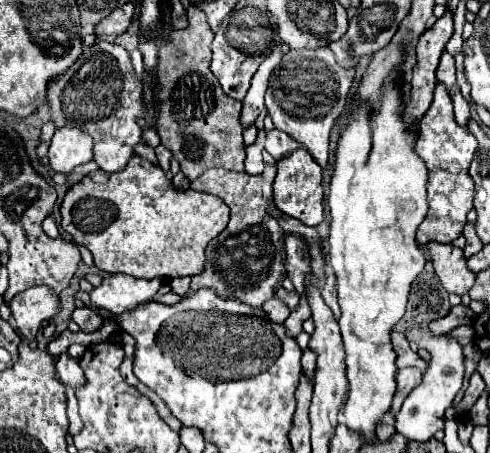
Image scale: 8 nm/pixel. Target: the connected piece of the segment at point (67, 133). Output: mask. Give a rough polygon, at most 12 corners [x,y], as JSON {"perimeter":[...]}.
{"perimeter":[[79,127],[55,131],[49,163],[59,173],[93,159],[93,137]]}

